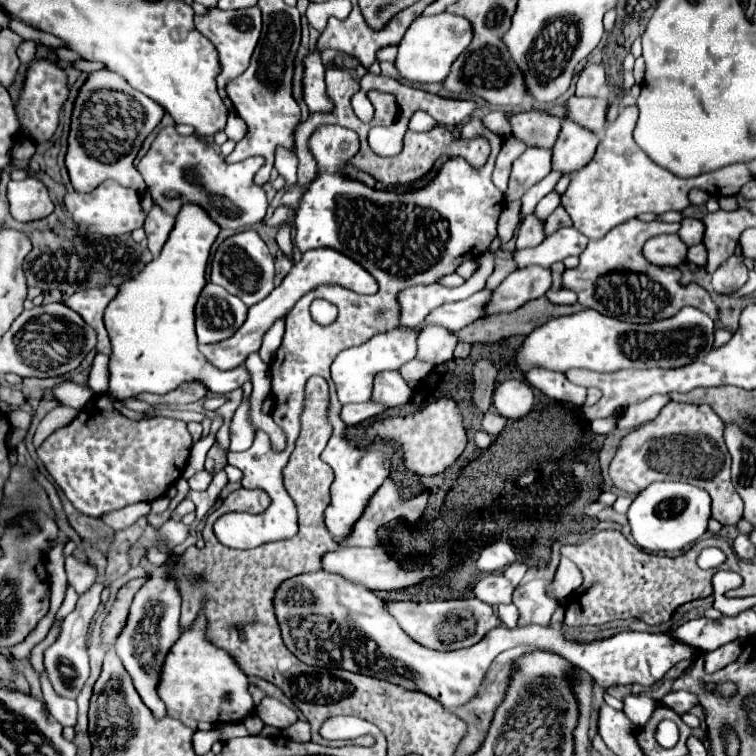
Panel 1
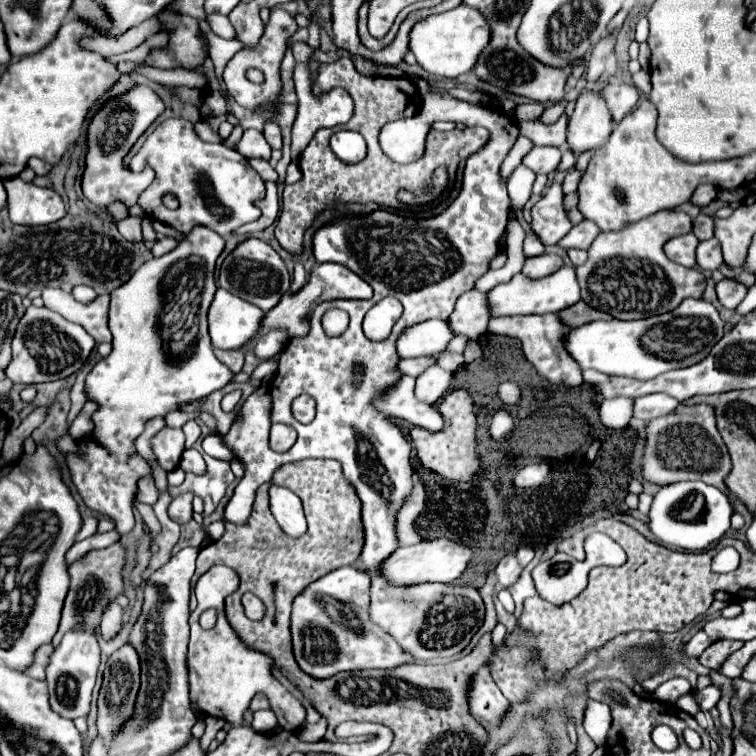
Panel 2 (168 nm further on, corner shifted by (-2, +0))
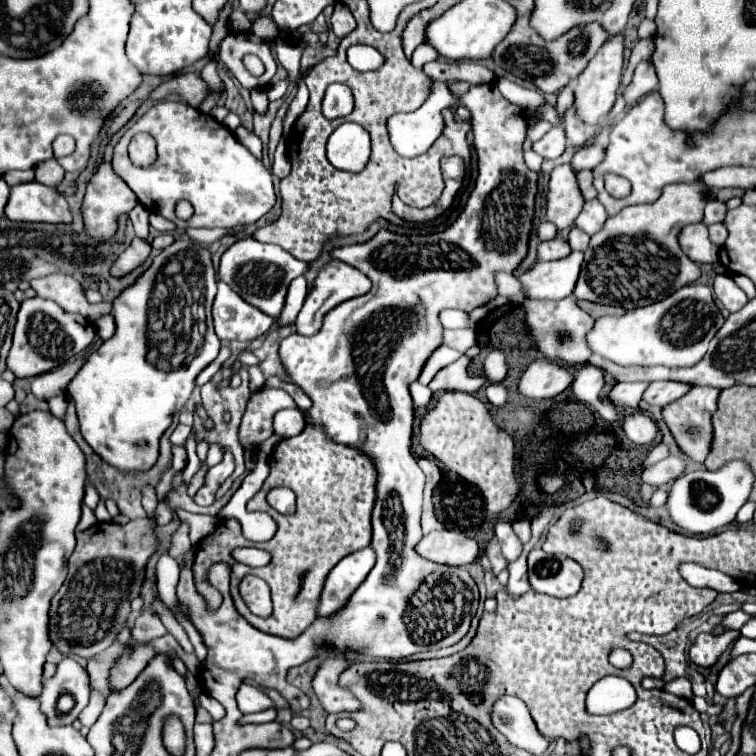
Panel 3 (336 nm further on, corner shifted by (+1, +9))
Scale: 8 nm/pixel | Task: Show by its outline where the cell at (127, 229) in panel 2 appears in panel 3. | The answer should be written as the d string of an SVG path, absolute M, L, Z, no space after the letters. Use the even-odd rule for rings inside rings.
M134 237L132 243L128 245L128 249L114 261L110 271L112 271L112 275L120 277L120 275L136 269L148 255L150 255L150 243L146 239Z

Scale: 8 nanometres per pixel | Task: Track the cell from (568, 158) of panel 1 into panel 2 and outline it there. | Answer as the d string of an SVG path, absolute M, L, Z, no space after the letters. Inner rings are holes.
M581 90L575 110L569 118L567 146L573 152L597 150L613 130L613 118L601 96L601 90Z

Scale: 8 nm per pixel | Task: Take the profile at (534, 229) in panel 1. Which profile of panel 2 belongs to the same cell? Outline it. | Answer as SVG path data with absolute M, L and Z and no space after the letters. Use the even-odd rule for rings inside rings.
M553 182L551 188L543 194L543 198L533 206L533 230L543 240L543 244L557 244L571 228L571 220L563 208L563 188L561 182Z

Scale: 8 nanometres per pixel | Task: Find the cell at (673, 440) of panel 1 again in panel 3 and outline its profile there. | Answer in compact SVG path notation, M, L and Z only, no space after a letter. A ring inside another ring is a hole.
M692 387L688 395L676 399L674 403L668 403L662 409L662 419L666 421L670 433L674 435L676 445L682 449L682 453L694 461L694 463L704 463L704 459L710 453L712 447L712 423L710 417L716 411L716 399L718 399L718 389L714 387Z

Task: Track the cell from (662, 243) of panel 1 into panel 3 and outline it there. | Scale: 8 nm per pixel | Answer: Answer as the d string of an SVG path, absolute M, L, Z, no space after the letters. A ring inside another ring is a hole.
M694 223L686 225L680 235L678 243L682 251L696 263L712 263L718 259L718 247L712 245L710 253L710 241L708 241L708 227L704 223Z

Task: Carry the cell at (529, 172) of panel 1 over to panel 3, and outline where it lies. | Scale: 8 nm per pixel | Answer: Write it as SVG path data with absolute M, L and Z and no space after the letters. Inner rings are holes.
M552 127L540 141L536 141L532 145L532 149L544 159L558 159L566 149L564 129L562 127Z

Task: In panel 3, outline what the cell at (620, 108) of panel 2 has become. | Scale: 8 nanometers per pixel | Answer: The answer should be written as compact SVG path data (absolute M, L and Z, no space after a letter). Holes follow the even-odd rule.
M642 61L642 63L638 63L630 85L622 91L622 97L626 99L626 105L634 105L646 93L654 91L656 87L658 87L658 79L656 79L656 71L654 71L652 63L650 61Z

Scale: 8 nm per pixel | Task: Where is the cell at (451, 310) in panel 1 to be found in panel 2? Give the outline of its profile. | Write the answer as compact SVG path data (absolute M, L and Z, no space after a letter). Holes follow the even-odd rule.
M563 266L551 276L533 280L525 276L523 272L515 274L511 282L499 284L489 292L489 306L491 316L513 316L513 314L547 314L547 312L561 312L573 304L577 304L579 298L579 284L575 276L575 266Z

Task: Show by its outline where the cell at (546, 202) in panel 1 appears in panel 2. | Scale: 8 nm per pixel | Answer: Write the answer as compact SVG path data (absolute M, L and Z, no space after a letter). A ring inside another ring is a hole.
M569 170L567 172L567 176L565 176L565 180L563 180L563 190L565 190L565 194L569 194L569 192L575 192L577 190L577 186L579 186L579 182L581 182L581 178L583 178L583 170Z

